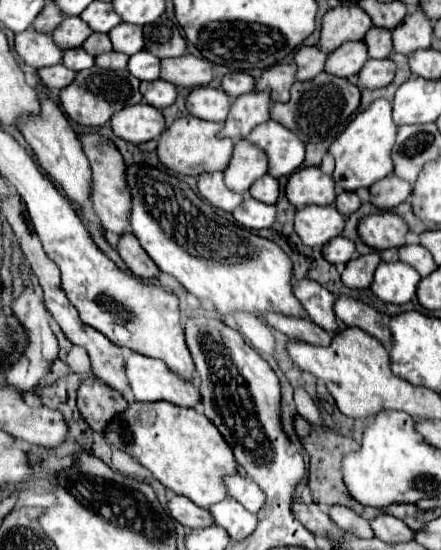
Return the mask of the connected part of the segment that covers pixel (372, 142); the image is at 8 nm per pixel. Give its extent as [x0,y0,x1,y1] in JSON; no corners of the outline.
[328,99,398,191]

